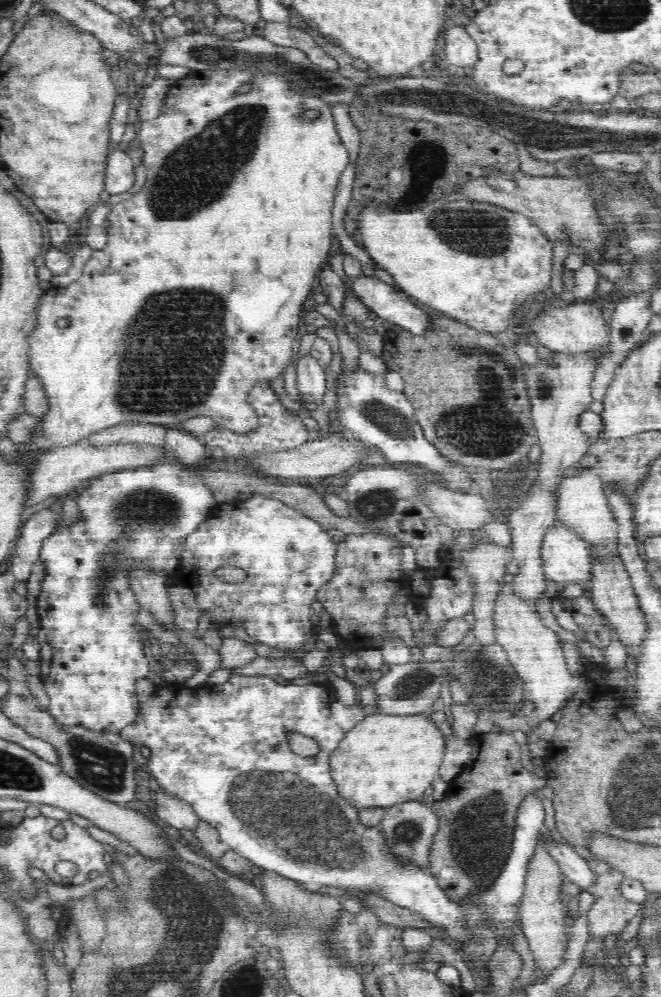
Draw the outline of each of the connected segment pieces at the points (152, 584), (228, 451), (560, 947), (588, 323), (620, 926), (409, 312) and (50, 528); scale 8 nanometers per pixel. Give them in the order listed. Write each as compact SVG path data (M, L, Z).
M138 566L130 574L130 587L138 598L141 609L148 611L156 623L170 628L174 622L174 608L168 590L164 585L165 575L160 572L149 572Z
M262 380L262 382L254 384L254 388L248 392L248 401L252 403L252 407L254 407L259 418L258 428L249 433L236 433L218 427L218 429L207 432L203 436L202 440L215 456L217 456L215 454L217 448L222 450L221 456L230 459L232 457L248 456L248 454L258 454L258 452L280 452L280 450L300 446L308 440L309 430L302 423L302 419L296 413L288 414L288 410L278 401L278 397L270 388L269 383Z
M546 842L546 850L542 844L534 848L534 856L527 861L526 866L526 884L520 902L520 922L534 965L538 967L544 979L551 976L552 972L562 964L568 946L570 930L564 921L568 913L565 899L559 894L562 877L560 865L549 855L548 842Z
M589 300L582 303L574 303L574 306L548 306L546 312L538 316L538 320L532 324L532 330L536 332L536 338L540 338L538 344L542 344L549 350L574 354L574 352L588 352L594 349L601 352L610 344L610 331L608 316L602 313L602 309Z
M586 861L596 875L596 882L585 888L586 892L596 894L595 901L587 912L589 936L620 935L626 924L638 914L640 905L622 895L620 886L625 876L620 871L604 861Z
M376 277L353 278L351 286L354 294L379 318L383 318L410 331L421 335L426 331L433 331L433 320L436 319L418 308L410 301L409 295L398 288L389 286Z
M56 508L40 510L30 516L28 521L20 528L20 538L14 546L6 567L16 577L17 581L27 584L34 562L39 559L42 544L56 528Z

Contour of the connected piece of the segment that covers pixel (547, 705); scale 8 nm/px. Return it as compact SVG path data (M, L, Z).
M510 583L500 584L494 605L494 633L496 642L503 648L507 656L507 662L511 668L516 668L520 680L528 680L526 684L521 684L521 695L526 700L534 702L534 714L500 714L496 720L496 726L506 728L512 733L514 730L526 730L534 726L536 722L544 722L544 718L551 718L552 714L558 712L566 700L582 688L582 683L574 677L568 667L566 667L566 658L562 652L561 640L556 632L552 632L542 623L536 608L530 607L526 599L520 599L514 595L514 588Z

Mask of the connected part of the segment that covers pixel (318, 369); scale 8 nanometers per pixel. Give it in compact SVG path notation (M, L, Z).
M310 354L302 356L294 363L297 374L297 388L302 403L312 407L322 400L326 390L326 375L318 360Z

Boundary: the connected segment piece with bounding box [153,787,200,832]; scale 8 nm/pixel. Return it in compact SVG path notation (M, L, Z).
M162 787L153 793L153 798L157 806L156 814L176 832L182 828L193 830L200 820L194 807L178 797L163 794Z

